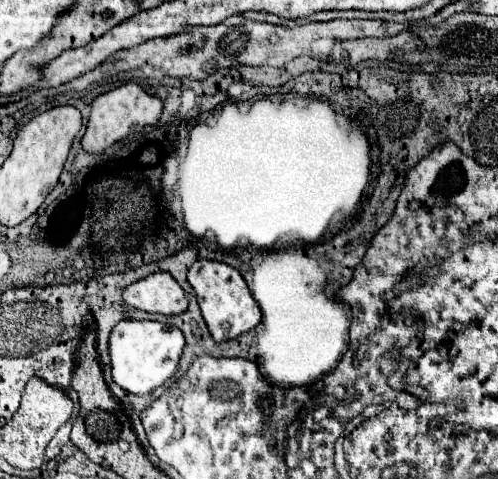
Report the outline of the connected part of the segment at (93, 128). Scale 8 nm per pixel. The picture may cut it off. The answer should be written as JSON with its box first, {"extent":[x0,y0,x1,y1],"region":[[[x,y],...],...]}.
{"extent":[82,83,162,155],"region":[[[136,83],[122,85],[114,91],[108,91],[104,95],[98,95],[92,101],[92,113],[90,113],[90,123],[86,129],[86,135],[82,137],[82,147],[90,155],[100,155],[114,143],[122,141],[124,137],[136,133],[144,125],[154,125],[158,123],[162,115],[162,101],[158,97],[146,95]]]}

